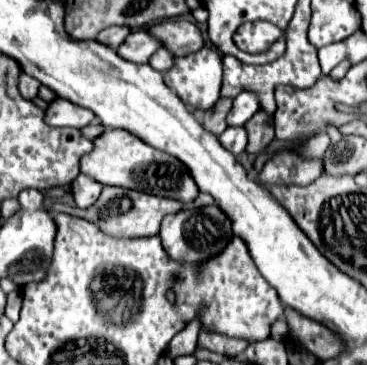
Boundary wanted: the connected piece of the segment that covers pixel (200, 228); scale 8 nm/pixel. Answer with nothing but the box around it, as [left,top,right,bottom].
[160,207,232,263]

